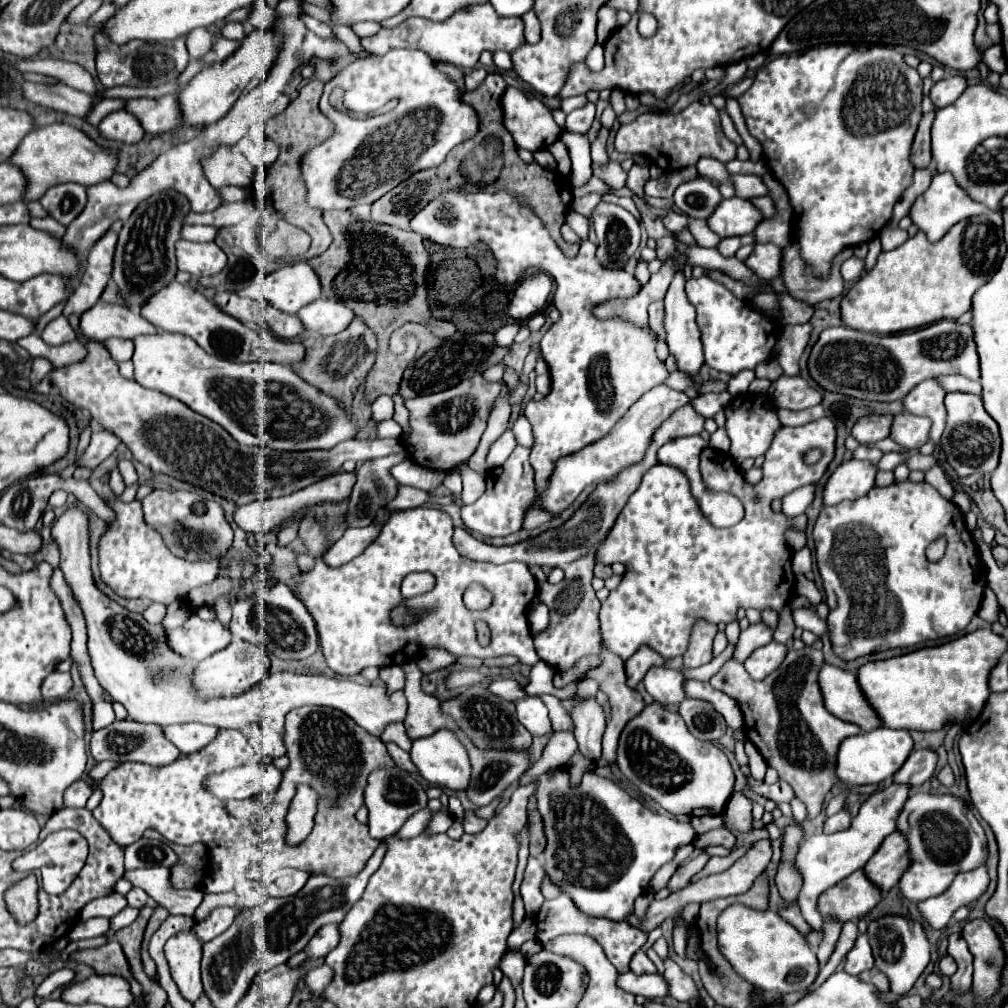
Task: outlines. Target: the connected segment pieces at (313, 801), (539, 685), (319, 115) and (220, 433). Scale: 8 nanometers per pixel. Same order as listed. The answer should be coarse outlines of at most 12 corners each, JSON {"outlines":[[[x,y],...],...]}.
{"outlines":[[[311,786],[295,794],[287,842],[303,842],[317,814],[319,794]],[[547,662],[531,668],[529,684],[529,696],[553,694],[567,698],[571,688],[555,688]],[[321,80],[265,124],[281,152],[267,188],[279,218],[325,252],[331,232],[307,204],[301,160],[335,126],[319,109]],[[103,344],[49,374],[155,474],[235,506],[367,460],[243,446],[183,402],[123,378]]]}

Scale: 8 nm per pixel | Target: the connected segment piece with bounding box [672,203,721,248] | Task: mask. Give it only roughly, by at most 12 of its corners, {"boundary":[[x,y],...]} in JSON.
{"boundary":[[674,203],[672,210],[689,218],[689,232],[699,246],[721,242],[707,222],[690,217]]}

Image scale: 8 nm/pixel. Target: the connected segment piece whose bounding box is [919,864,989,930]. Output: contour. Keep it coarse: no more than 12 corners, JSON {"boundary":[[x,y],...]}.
{"boundary":[[985,864],[959,874],[935,898],[919,902],[937,930],[953,912],[975,902],[989,886]]}

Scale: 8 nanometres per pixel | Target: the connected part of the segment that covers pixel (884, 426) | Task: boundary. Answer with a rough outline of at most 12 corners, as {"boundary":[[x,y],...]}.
{"boundary":[[891,414],[865,416],[853,428],[861,444],[891,434]]}

